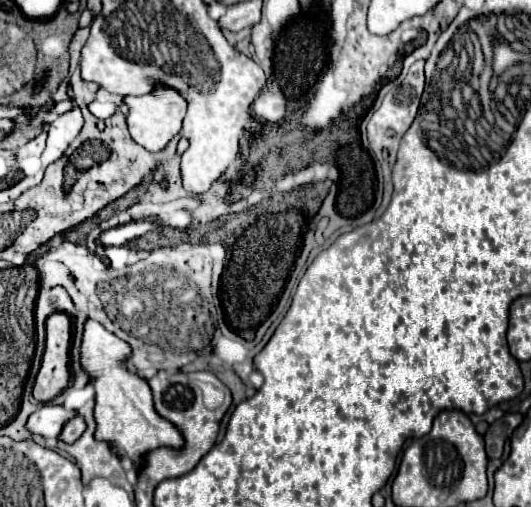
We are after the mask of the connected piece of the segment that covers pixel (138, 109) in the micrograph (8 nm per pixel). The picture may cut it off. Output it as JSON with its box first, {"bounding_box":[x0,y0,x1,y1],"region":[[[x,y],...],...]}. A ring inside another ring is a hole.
{"bounding_box":[124,84,186,152],"region":[[[154,84],[154,90],[144,96],[124,96],[126,106],[126,124],[130,136],[144,148],[156,152],[166,146],[166,142],[176,136],[182,128],[182,118],[186,114],[186,100],[174,90],[164,84]]]}

